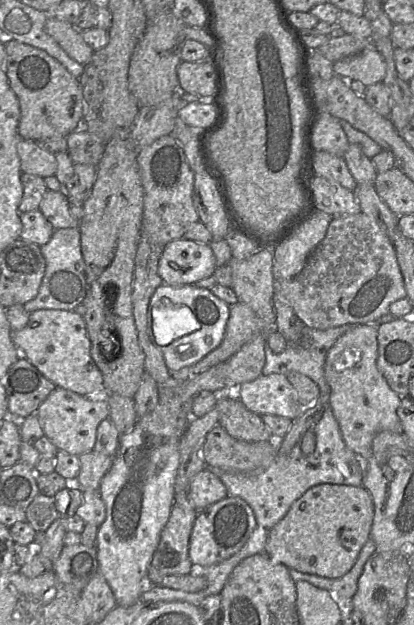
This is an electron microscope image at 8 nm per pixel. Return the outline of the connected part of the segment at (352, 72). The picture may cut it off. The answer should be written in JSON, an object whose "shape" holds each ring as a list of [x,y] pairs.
{"shape":[[[369,46],[357,55],[333,63],[333,72],[346,81],[356,80],[370,86],[383,81],[385,63],[380,53]]]}

